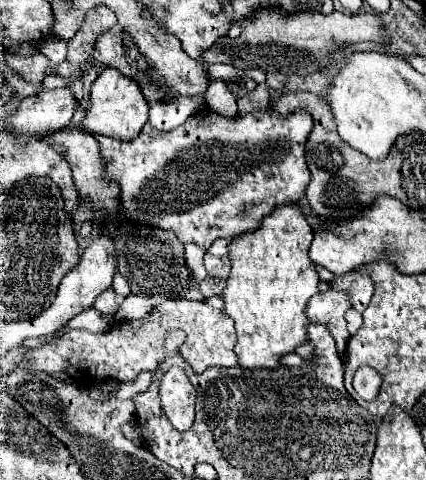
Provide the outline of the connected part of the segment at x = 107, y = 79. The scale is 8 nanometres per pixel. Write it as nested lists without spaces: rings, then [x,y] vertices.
[[[108,67],[100,71],[98,79],[92,83],[86,115],[82,123],[76,125],[76,129],[82,129],[90,135],[104,135],[118,141],[128,141],[138,135],[138,131],[144,127],[146,121],[148,121],[148,107],[142,97],[142,91],[138,89],[138,83],[124,77],[118,69]]]

